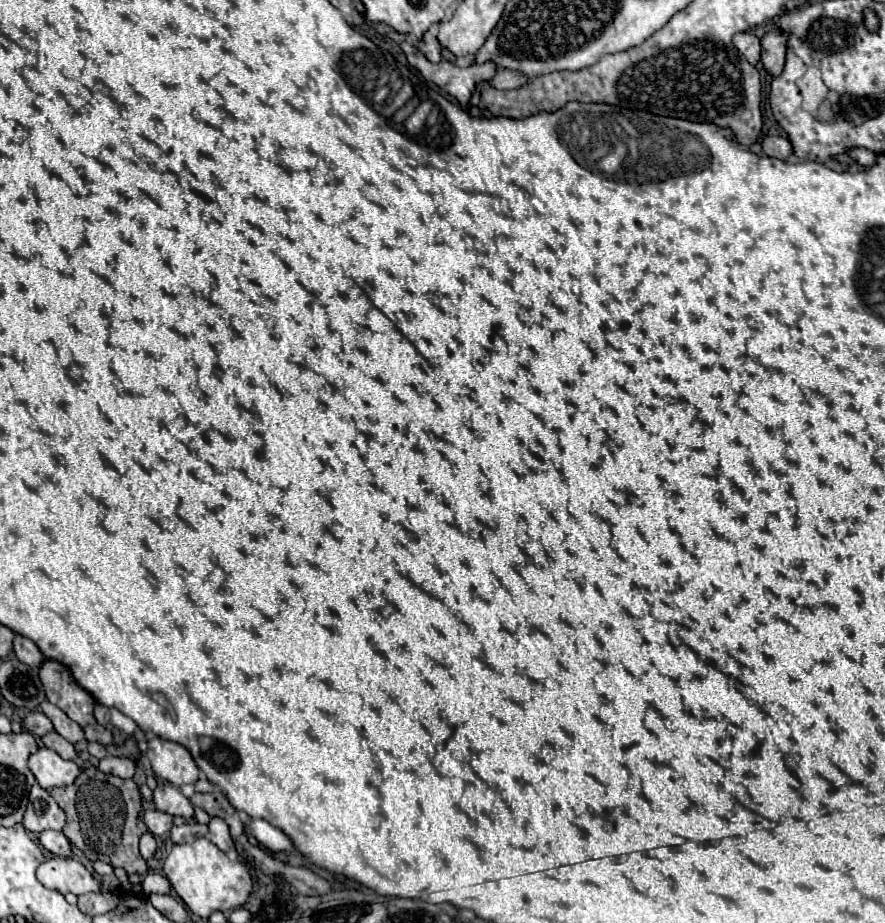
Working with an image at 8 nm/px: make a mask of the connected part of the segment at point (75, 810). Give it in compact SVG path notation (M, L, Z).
M86 768L70 786L54 788L50 796L66 814L66 826L62 832L90 862L102 860L114 868L124 868L128 874L148 872L146 860L138 850L138 840L146 832L146 826L140 820L142 794L134 780L122 780L100 772L98 768Z

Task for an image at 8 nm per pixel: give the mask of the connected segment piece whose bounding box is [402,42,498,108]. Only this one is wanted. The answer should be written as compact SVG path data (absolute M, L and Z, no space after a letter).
M402 42L402 50L408 58L408 62L420 70L420 74L444 88L448 94L458 98L462 108L468 108L470 96L472 96L472 84L478 84L482 80L492 80L498 74L496 62L488 60L484 64L470 64L466 68L458 68L450 60L442 60L438 64L432 64L418 48L414 48L408 42Z

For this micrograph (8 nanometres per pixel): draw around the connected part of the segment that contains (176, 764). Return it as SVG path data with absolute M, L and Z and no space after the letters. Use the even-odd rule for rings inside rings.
M150 738L146 758L152 764L152 770L158 778L168 780L174 786L194 784L198 780L198 766L192 754L178 742Z

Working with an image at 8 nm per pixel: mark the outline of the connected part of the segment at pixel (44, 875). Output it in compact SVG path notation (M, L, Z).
M50 858L38 866L36 874L46 888L58 890L60 894L86 894L104 890L100 880L92 876L82 862L72 858Z

